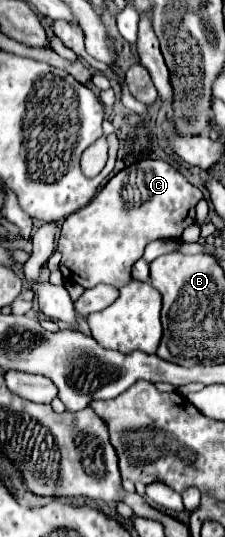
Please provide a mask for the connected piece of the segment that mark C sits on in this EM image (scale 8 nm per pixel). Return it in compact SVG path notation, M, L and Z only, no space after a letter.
M141 160L141 162L135 162L135 164L127 166L127 168L123 168L121 172L117 172L117 174L105 184L105 188L93 198L93 202L89 202L89 206L83 206L77 214L71 214L69 218L65 218L63 228L61 228L61 236L59 236L59 242L57 242L57 250L63 254L61 264L59 264L61 274L65 276L65 280L77 282L77 284L83 286L83 288L93 288L93 286L97 286L97 284L109 284L109 286L117 286L117 288L125 286L125 284L131 280L131 266L143 256L143 250L145 250L145 246L147 246L149 242L153 242L153 240L157 240L157 238L179 238L181 232L183 232L187 226L191 226L191 224L195 222L195 206L197 206L197 202L199 202L201 198L203 198L201 190L199 190L197 186L189 184L187 178L185 178L177 168L173 168L171 164L167 164L167 162L163 162L163 160Z

